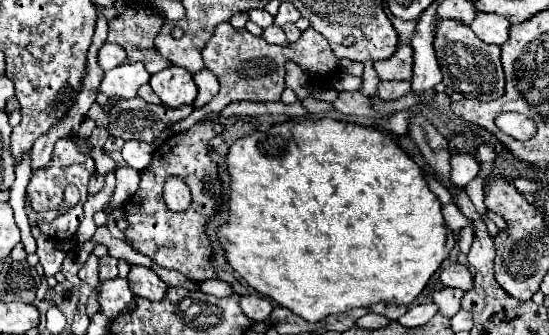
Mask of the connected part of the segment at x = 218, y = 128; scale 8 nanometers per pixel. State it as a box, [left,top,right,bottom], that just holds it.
[124,121,224,283]

